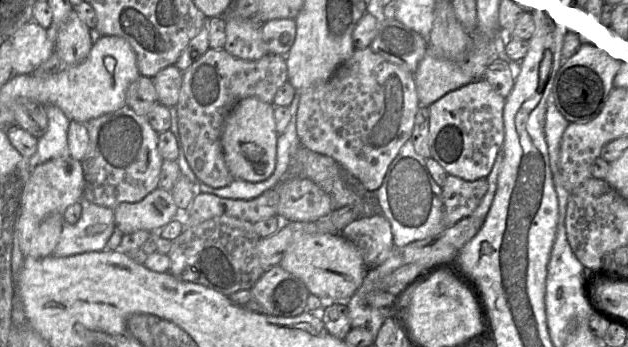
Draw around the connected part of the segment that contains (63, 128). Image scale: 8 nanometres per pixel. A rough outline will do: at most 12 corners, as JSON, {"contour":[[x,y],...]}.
{"contour":[[45,106],[48,127],[28,159],[31,169],[51,159],[71,157],[70,119]]}

